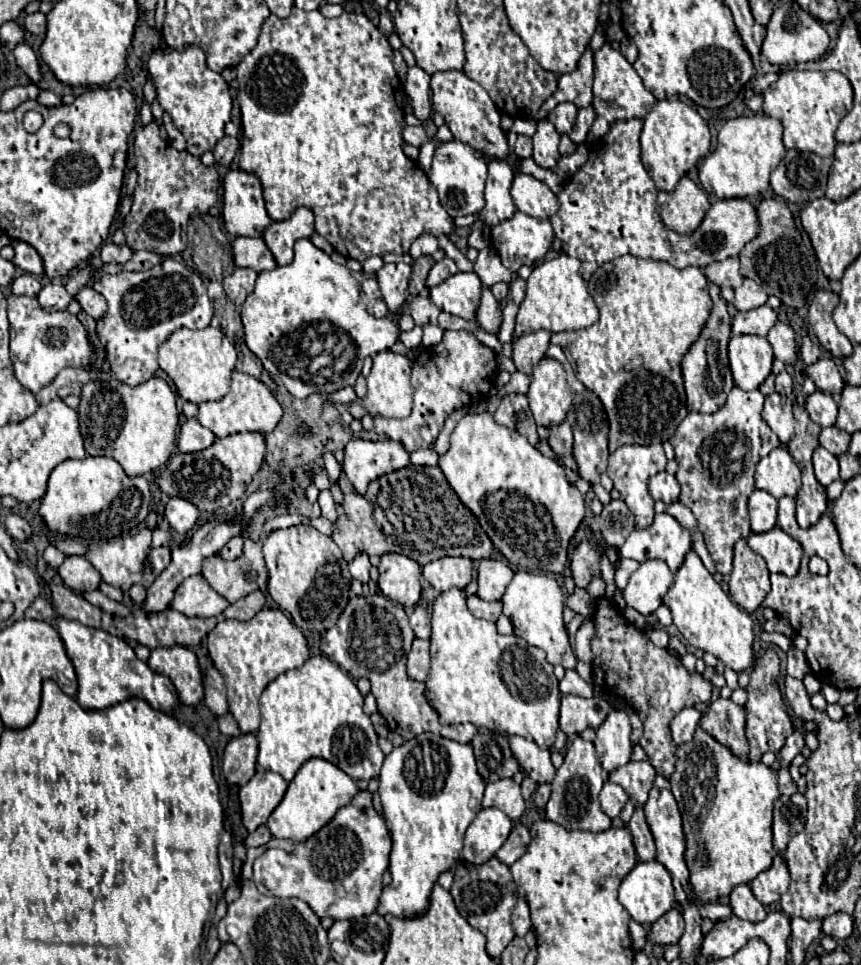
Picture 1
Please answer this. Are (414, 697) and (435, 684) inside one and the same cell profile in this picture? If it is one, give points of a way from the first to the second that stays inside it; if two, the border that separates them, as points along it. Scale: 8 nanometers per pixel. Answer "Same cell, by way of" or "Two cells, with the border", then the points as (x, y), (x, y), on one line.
Two cells, with the border (425, 683), (425, 697), (430, 702), (430, 706), (437, 712), (442, 725), (470, 723), (479, 729)

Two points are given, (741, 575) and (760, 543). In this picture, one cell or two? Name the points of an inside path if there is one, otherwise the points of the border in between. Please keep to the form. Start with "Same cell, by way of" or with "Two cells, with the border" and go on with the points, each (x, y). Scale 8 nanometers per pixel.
Two cells, with the border (746, 536), (750, 548), (752, 548), (752, 550), (754, 550), (756, 554), (762, 556), (762, 558), (766, 561), (770, 574)

